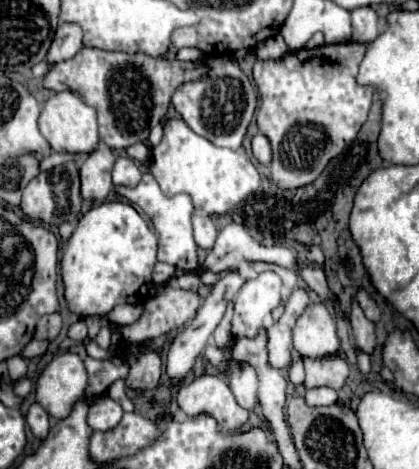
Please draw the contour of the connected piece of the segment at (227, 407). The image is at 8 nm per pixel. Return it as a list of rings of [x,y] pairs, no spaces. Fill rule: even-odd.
[[[203,374],[190,384],[182,384],[176,402],[186,416],[208,414],[228,432],[238,430],[250,414],[236,404],[228,381],[222,375]]]

